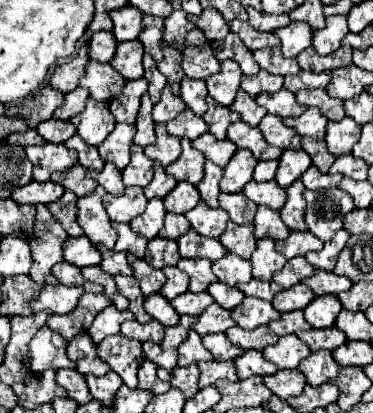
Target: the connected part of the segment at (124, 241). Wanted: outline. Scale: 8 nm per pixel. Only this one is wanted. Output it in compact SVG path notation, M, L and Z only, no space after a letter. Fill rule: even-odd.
M113 222L113 228L115 228L117 234L119 234L117 244L115 244L115 250L117 250L117 252L133 252L137 258L143 258L143 256L145 256L147 238L135 234L135 232L129 228L129 224Z

